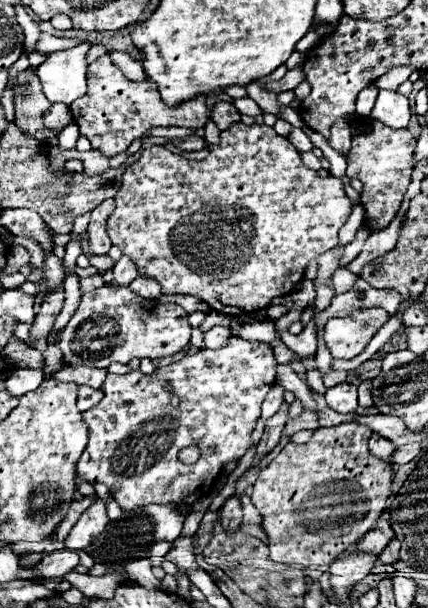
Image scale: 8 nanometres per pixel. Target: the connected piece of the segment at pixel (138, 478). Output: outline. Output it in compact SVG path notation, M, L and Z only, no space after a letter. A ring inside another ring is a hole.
M231 337L221 349L201 349L193 355L185 355L177 363L159 367L149 377L139 369L127 375L109 373L101 387L105 393L103 401L83 413L85 423L89 425L89 443L77 463L77 473L93 485L107 485L119 507L125 511L149 503L193 505L213 491L217 477L229 461L245 455L255 423L261 417L261 403L275 383L275 365L273 349L267 343ZM171 395L179 397L177 407L171 405ZM189 445L197 445L201 449L201 459L195 465L183 465L177 459L177 453Z

